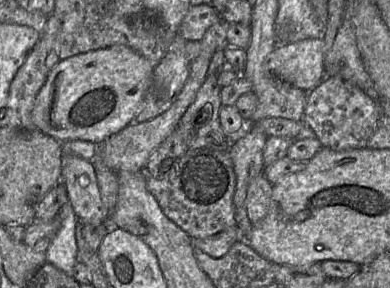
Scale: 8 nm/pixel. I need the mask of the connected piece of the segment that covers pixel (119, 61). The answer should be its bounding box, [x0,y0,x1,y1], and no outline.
[32,45,155,144]

